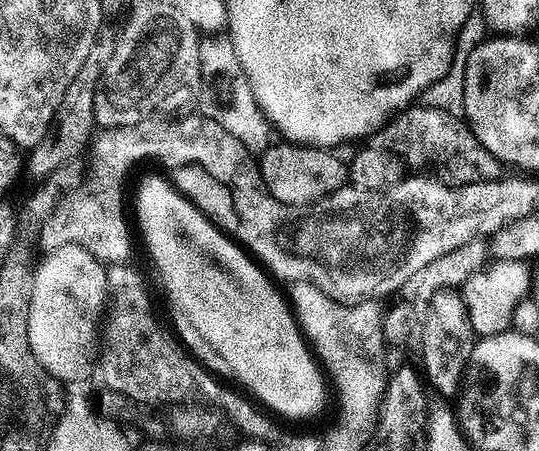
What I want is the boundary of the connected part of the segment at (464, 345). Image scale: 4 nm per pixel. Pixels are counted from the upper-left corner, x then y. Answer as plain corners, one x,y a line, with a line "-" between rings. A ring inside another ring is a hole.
454,288
442,289
435,293
429,302
429,308
431,310
423,317
423,365
421,364
421,369
425,374
426,384
432,390
435,388
440,398
450,399
449,397
455,392
456,394
460,392
464,384
465,374
471,364
471,352
477,338
467,318
467,308
462,296

